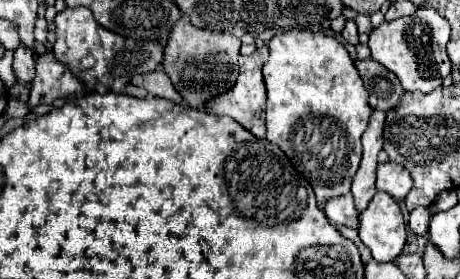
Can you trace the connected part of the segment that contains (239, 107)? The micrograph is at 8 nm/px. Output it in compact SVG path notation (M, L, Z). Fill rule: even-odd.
M261 46L249 58L239 58L239 78L237 78L235 86L229 92L221 94L219 98L215 98L215 100L211 100L207 104L207 110L211 114L229 116L229 118L237 120L243 128L247 128L257 138L265 138L265 120L263 120L263 112L265 112L265 82L263 82L263 76L261 76L261 66L267 62L267 56L269 56L267 46Z

